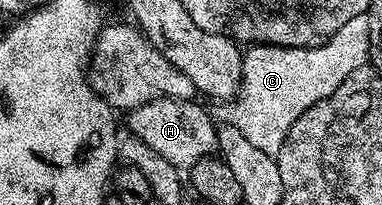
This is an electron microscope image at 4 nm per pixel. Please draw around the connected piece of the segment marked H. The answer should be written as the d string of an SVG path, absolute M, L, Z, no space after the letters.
M155 98L152 102L141 104L135 110L126 115L127 126L130 137L141 140L157 152L157 156L165 156L169 164L180 168L190 168L197 164L197 160L210 158L217 150L217 126L210 113L203 111L201 107L194 106L196 103L191 100L180 100L177 98Z

